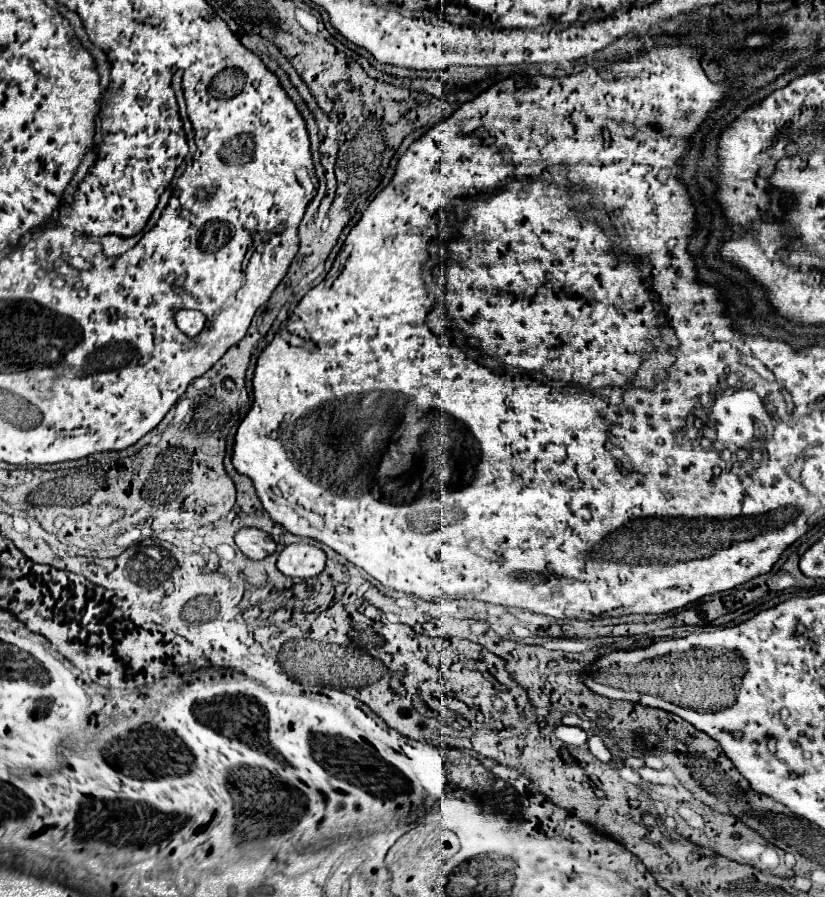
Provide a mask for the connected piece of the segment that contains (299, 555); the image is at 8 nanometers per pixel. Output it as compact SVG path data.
M288 544L278 556L278 568L286 576L314 578L324 570L326 552L314 544Z

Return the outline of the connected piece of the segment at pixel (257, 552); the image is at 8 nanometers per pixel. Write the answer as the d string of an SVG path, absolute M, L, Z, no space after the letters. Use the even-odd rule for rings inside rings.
M240 528L236 532L236 544L252 560L266 558L276 550L272 536L260 528Z

